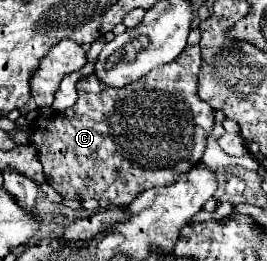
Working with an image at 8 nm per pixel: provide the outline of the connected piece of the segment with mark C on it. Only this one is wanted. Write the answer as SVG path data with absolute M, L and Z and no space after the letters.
M186 45L186 49L168 65L160 65L156 69L152 69L146 77L138 79L136 83L130 83L128 87L122 87L122 89L114 89L114 87L108 87L104 83L100 83L94 75L84 75L78 83L76 83L76 91L78 91L78 101L64 109L64 111L54 111L50 117L46 115L38 115L28 127L30 127L30 143L36 147L38 151L38 159L44 167L44 177L48 179L48 183L64 197L64 199L78 199L78 201L84 201L84 199L96 199L96 201L102 201L106 199L108 203L112 205L128 205L136 195L140 195L142 191L146 189L152 189L152 187L164 187L164 185L172 185L182 173L190 171L192 165L196 165L202 155L204 155L204 149L206 149L206 139L210 137L212 133L212 127L214 127L214 111L208 103L204 103L200 97L198 97L198 69L200 69L200 47L198 45Z

